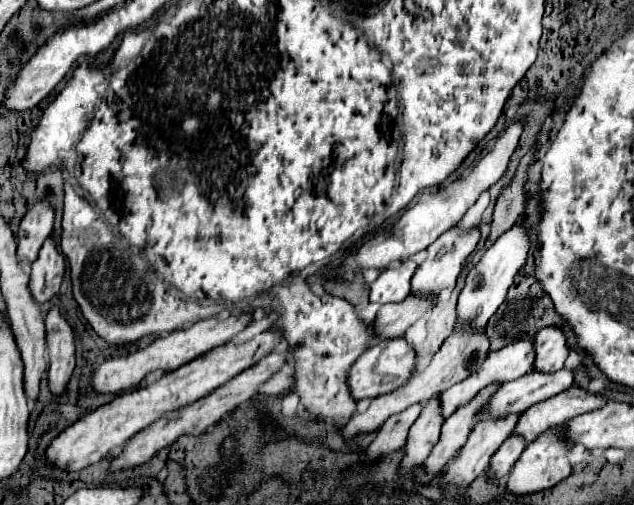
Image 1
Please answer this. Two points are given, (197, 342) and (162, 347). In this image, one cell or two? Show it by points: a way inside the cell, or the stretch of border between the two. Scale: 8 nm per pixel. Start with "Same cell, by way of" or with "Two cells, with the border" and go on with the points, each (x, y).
Same cell, by way of (184, 348)

